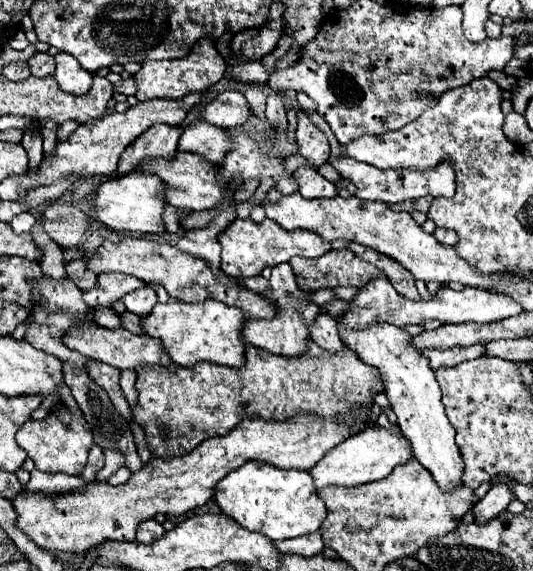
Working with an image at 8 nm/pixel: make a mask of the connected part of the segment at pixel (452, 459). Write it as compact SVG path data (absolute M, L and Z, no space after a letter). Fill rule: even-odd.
M338 315L336 321L342 343L350 347L364 363L380 371L384 393L390 401L392 411L398 417L398 427L412 445L414 457L432 473L432 477L442 489L460 485L464 461L460 459L460 451L454 443L454 427L450 425L444 413L444 405L440 401L440 387L436 383L434 371L428 365L428 359L422 355L420 349L412 345L414 337L390 323L374 323L364 329L350 329L344 325L342 315Z

